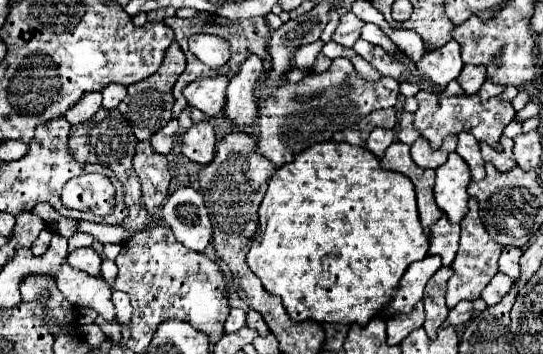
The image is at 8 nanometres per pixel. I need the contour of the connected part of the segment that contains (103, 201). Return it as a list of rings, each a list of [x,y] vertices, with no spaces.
[[[101,173],[79,175],[65,183],[61,191],[61,201],[69,209],[109,215],[115,207],[115,187],[109,177]]]

